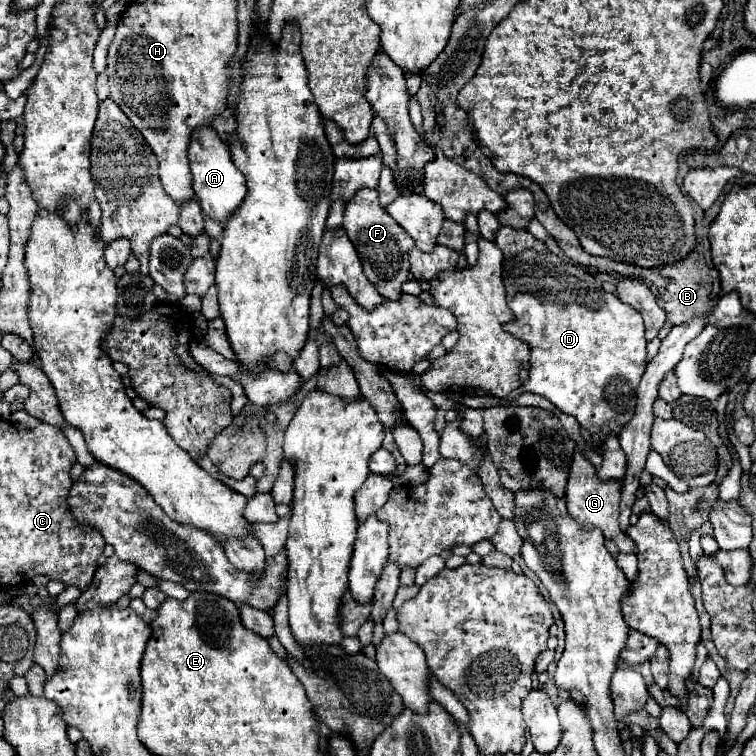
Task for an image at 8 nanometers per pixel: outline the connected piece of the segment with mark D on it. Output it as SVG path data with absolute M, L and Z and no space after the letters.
M524 250L504 258L502 282L514 320L502 324L502 328L530 346L530 376L522 390L548 398L558 410L574 416L580 424L600 426L602 420L628 424L634 416L636 388L646 370L644 322L634 308L624 304L618 296L598 288L590 278L586 270L564 262L552 252Z

